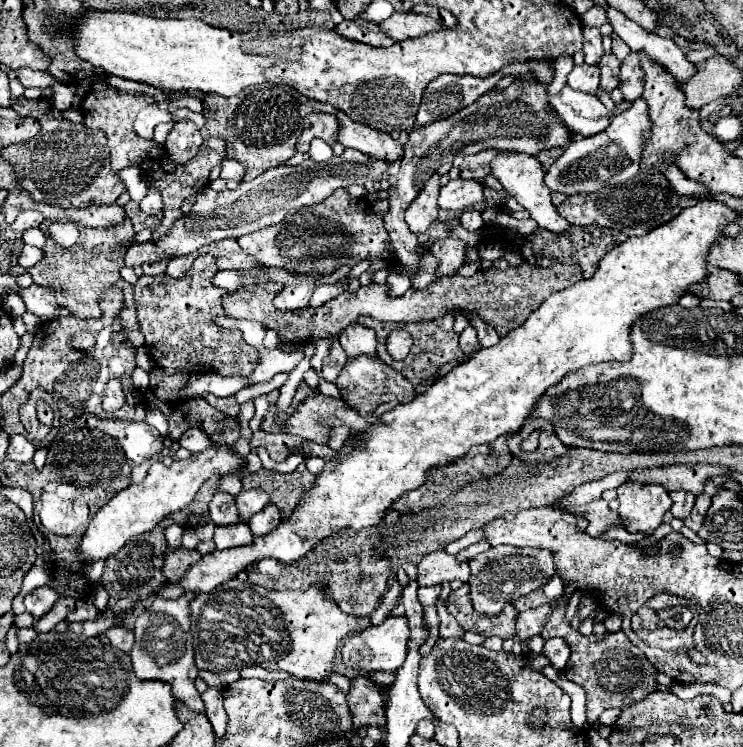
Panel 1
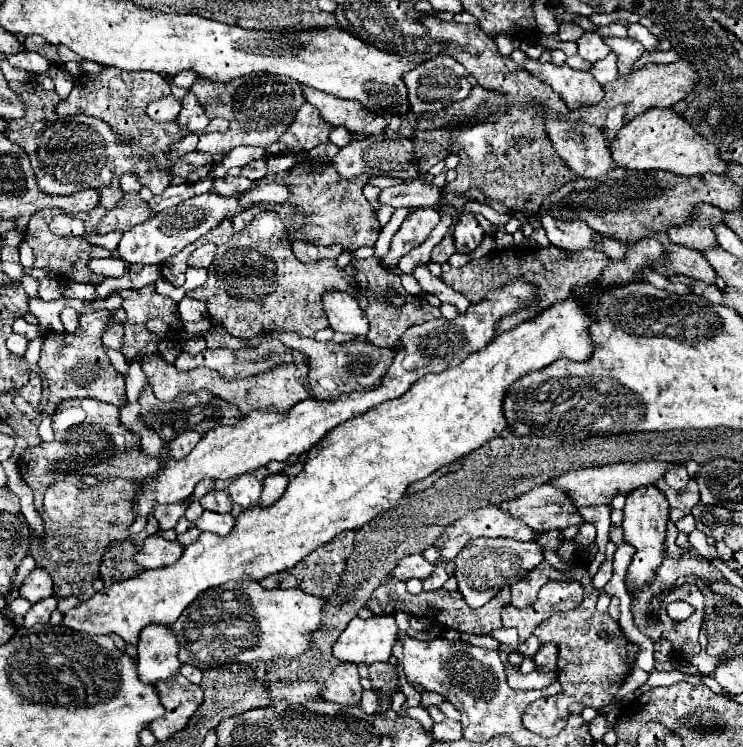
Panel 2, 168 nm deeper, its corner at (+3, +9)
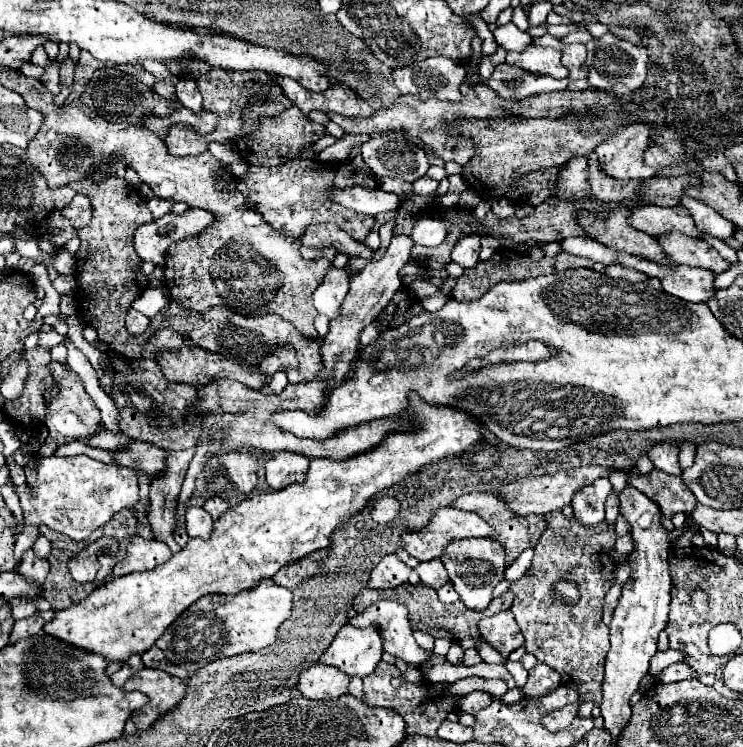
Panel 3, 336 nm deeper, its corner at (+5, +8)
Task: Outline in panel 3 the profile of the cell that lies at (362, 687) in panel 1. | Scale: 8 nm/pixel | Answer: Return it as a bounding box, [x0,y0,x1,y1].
[297,664,349,700]

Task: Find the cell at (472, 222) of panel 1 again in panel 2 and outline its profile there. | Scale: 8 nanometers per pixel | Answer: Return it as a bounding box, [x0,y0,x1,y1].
[453,211,483,253]

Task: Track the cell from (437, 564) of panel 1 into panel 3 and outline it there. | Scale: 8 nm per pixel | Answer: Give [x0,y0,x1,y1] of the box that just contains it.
[367,556,411,590]

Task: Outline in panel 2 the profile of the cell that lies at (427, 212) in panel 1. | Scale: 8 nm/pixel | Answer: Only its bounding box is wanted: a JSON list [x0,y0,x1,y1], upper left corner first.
[381,207,441,267]

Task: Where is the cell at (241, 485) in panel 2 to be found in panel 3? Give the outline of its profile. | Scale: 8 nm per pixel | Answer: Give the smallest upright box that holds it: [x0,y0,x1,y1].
[219,452,261,498]

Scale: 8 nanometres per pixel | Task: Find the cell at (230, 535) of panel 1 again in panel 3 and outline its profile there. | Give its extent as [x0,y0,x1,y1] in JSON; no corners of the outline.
[185,506,213,538]

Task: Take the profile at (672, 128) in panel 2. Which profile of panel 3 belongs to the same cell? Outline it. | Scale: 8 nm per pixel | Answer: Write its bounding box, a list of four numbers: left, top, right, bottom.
[597,124,657,180]

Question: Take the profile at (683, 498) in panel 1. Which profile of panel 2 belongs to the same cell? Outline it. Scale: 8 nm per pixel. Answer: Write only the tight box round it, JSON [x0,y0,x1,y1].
[665,467,689,491]

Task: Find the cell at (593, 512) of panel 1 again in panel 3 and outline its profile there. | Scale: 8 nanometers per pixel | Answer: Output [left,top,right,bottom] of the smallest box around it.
[451,492,547,566]

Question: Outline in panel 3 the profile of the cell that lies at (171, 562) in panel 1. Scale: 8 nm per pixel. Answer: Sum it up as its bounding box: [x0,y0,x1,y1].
[113,536,171,578]

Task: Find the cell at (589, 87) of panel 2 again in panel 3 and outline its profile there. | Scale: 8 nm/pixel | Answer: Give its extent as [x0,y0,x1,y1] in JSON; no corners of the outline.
[505,44,567,80]

